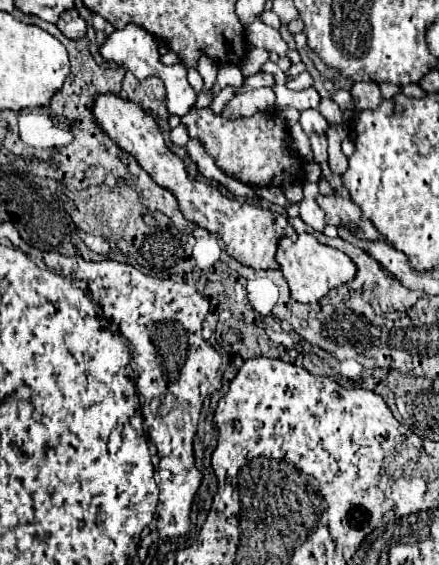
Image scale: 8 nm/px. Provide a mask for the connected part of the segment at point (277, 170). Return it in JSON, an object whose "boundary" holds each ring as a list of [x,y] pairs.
{"boundary":[[[191,107],[191,111],[181,117],[181,121],[187,125],[191,137],[203,141],[207,153],[223,171],[227,171],[227,175],[253,185],[285,185],[291,181],[301,181],[303,161],[299,157],[289,157],[283,151],[281,141],[285,131],[275,111],[259,111],[253,117],[229,121],[221,115],[213,115],[209,109]]]}

